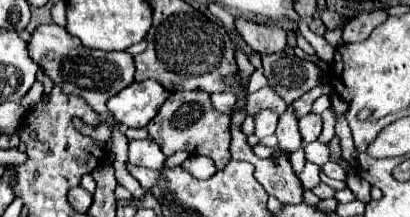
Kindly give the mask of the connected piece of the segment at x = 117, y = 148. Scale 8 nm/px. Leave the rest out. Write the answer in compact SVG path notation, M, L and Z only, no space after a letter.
M40 25L28 43L30 55L32 59L46 71L46 75L62 85L64 93L74 93L78 97L84 97L86 103L108 123L112 125L112 153L114 159L118 163L114 163L116 169L116 181L118 185L122 185L124 189L128 189L134 199L144 199L146 191L142 189L142 185L126 171L126 165L122 161L128 159L128 139L126 135L118 129L118 121L112 119L112 115L106 109L106 103L110 97L118 95L122 89L126 89L132 81L134 81L134 63L132 63L132 55L126 51L114 51L114 53L106 53L106 51L92 51L82 47L80 39L76 39L74 35L70 35L66 29L58 27L58 25Z

